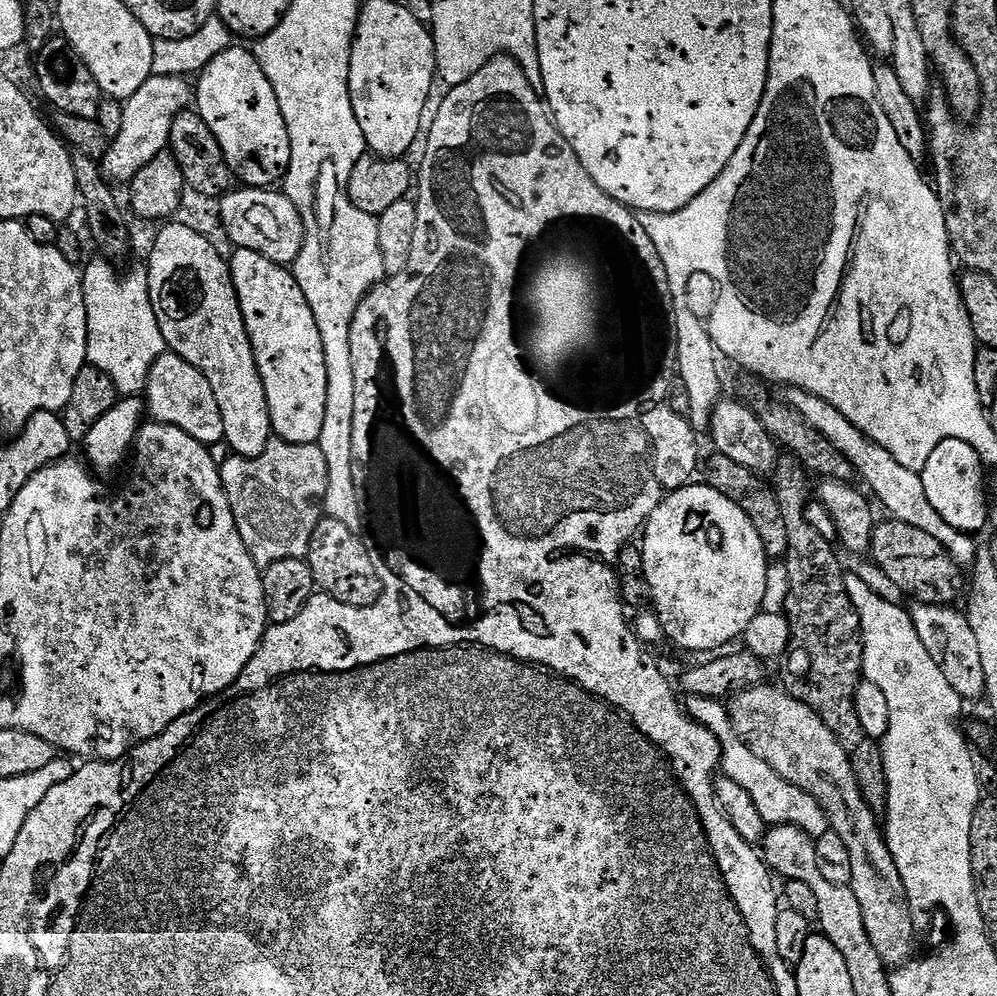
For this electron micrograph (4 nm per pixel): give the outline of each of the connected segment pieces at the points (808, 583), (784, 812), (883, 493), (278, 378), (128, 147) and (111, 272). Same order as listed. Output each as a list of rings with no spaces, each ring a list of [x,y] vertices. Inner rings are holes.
[[[795,458],[781,459],[774,471],[774,491],[778,498],[778,506],[782,510],[782,518],[786,518],[786,534],[788,535],[788,555],[786,563],[789,570],[789,596],[786,615],[790,622],[792,637],[788,643],[786,661],[788,660],[788,673],[782,681],[783,687],[798,702],[806,702],[830,730],[834,730],[834,738],[842,742],[842,750],[850,758],[850,766],[854,766],[854,774],[860,783],[862,798],[878,814],[887,813],[888,810],[888,775],[884,765],[884,753],[881,745],[871,740],[862,730],[862,722],[858,722],[858,710],[856,709],[856,691],[862,683],[864,670],[864,637],[860,635],[860,615],[854,606],[854,602],[848,593],[849,581],[844,581],[846,568],[836,557],[833,541],[822,538],[814,526],[806,518],[804,509],[810,503],[808,497],[809,473]]]
[[[692,698],[687,702],[689,703],[686,704],[688,715],[702,726],[706,726],[710,734],[714,734],[714,738],[718,738],[723,775],[733,779],[742,786],[743,790],[746,790],[747,794],[750,794],[750,798],[754,800],[754,805],[758,808],[758,813],[762,814],[768,826],[793,824],[794,827],[800,828],[813,838],[829,831],[828,819],[822,806],[818,806],[818,802],[814,802],[810,794],[798,790],[798,786],[774,774],[774,770],[770,770],[770,766],[766,766],[766,762],[758,758],[758,754],[754,754],[746,747],[740,735],[732,729],[732,719],[728,716],[727,707],[721,701]]]
[[[788,388],[786,394],[786,403],[798,410],[798,414],[802,414],[802,418],[806,418],[806,422],[810,422],[810,426],[814,426],[814,430],[818,430],[818,434],[822,434],[822,438],[830,442],[830,446],[835,446],[838,454],[848,459],[850,466],[854,466],[857,477],[861,481],[864,479],[863,487],[873,497],[876,495],[880,499],[881,506],[888,511],[885,513],[891,519],[906,522],[906,526],[918,526],[918,530],[930,534],[930,538],[938,538],[938,542],[942,542],[942,546],[952,555],[956,564],[975,565],[978,551],[978,545],[972,541],[975,539],[967,532],[954,530],[954,526],[950,526],[950,522],[946,522],[946,518],[942,518],[938,510],[934,510],[934,506],[930,506],[930,498],[926,498],[926,486],[922,486],[920,473],[902,466],[902,462],[898,462],[898,458],[894,458],[890,450],[882,450],[882,446],[862,434],[858,426],[854,426],[844,414],[834,410],[834,406],[830,406],[822,398],[800,388]]]
[[[236,248],[233,253],[233,256],[230,256],[232,281],[234,290],[238,294],[242,318],[246,322],[246,330],[252,343],[262,386],[266,390],[272,431],[279,439],[291,444],[315,444],[322,434],[322,422],[326,422],[328,383],[326,382],[326,354],[322,350],[322,334],[318,330],[314,310],[310,310],[310,302],[306,302],[306,294],[302,294],[302,286],[298,286],[296,277],[285,265],[270,262],[270,258],[262,258],[262,254],[254,254],[254,250]]]
[[[153,75],[142,82],[141,88],[129,100],[123,101],[122,130],[110,140],[108,153],[102,161],[102,171],[109,181],[127,185],[136,177],[138,170],[146,166],[146,162],[154,162],[154,158],[168,148],[174,118],[189,111],[194,100],[193,85],[188,83],[182,76]]]
[[[95,259],[81,273],[87,310],[88,364],[108,374],[121,397],[134,398],[143,393],[154,362],[167,351],[150,302],[148,275],[140,272],[118,276],[111,261]]]

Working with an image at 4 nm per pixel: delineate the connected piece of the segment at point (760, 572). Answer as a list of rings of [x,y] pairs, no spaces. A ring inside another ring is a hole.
[[[703,482],[687,484],[669,492],[644,525],[644,569],[650,582],[652,604],[660,615],[665,634],[688,652],[712,654],[720,650],[715,648],[731,640],[739,641],[746,626],[750,626],[762,611],[770,561],[764,553],[762,538],[758,538],[758,530],[754,530],[754,522],[750,522],[747,514],[733,500],[718,494],[718,490]]]

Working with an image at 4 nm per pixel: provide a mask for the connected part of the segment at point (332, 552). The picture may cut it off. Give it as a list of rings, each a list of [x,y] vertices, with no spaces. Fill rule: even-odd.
[[[327,518],[318,522],[306,559],[314,574],[316,587],[323,595],[331,596],[339,604],[359,608],[371,608],[380,601],[384,591],[378,570],[374,570],[374,562],[370,562],[370,554],[366,554],[366,546],[361,537],[346,530],[342,522]]]

